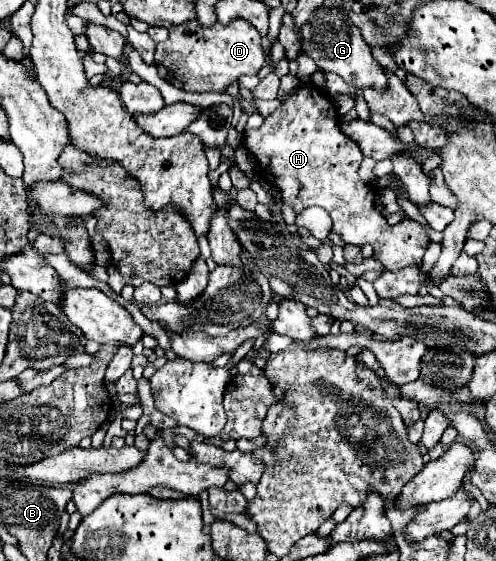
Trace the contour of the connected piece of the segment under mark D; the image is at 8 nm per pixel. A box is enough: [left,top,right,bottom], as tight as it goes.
[155,20,265,92]

